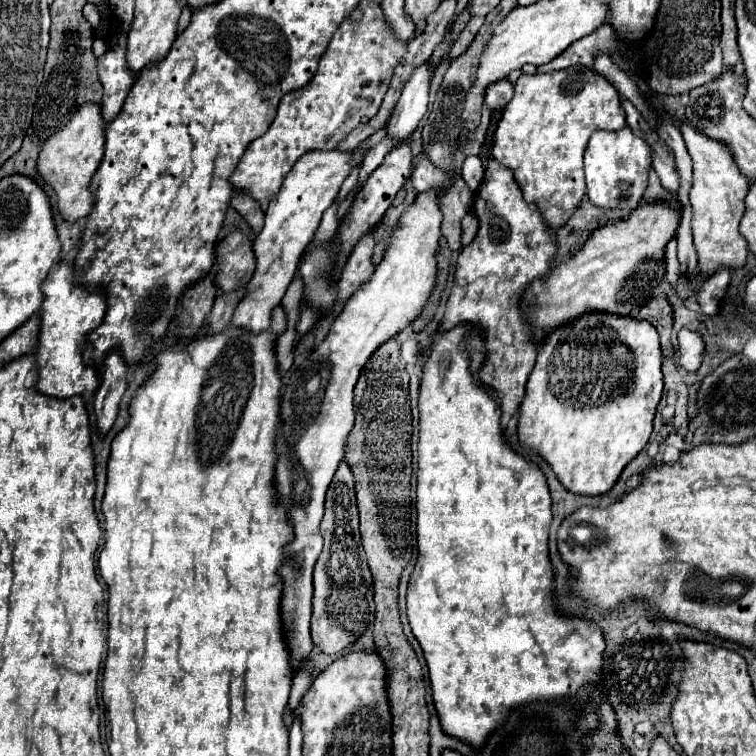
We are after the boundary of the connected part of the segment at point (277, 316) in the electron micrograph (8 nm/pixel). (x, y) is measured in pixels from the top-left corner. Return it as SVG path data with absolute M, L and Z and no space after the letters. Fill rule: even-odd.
M276 307L276 311L272 313L272 327L270 327L270 331L278 335L284 329L286 329L286 319L284 319L284 313L282 313L282 307Z

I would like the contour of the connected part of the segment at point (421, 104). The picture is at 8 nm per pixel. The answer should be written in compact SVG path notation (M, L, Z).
M428 63L416 69L402 89L402 97L398 99L394 113L386 125L386 137L392 139L392 145L402 145L402 141L408 141L412 133L416 131L420 119L426 113L428 107L428 89L430 89L430 67Z

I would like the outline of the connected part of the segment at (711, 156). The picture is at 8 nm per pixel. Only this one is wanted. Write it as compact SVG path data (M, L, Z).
M682 123L680 131L686 141L688 153L694 161L690 203L694 209L692 231L700 273L710 275L718 267L742 267L748 255L748 243L738 233L738 223L744 213L744 197L748 193L750 181L734 165L734 155L730 153L730 147L724 141L714 141L714 137L698 133L698 129L694 129L690 123Z

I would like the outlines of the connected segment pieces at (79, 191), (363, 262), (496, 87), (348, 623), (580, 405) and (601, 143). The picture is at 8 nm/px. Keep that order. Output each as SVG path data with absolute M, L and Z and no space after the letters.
M86 103L78 113L54 133L42 147L38 157L38 173L58 195L58 211L68 221L78 221L90 215L96 199L90 191L90 179L98 171L104 157L104 117L98 103Z
M370 229L360 241L358 245L354 245L344 271L340 275L338 281L338 303L344 303L352 293L356 293L356 289L360 289L374 273L376 265L372 261L372 253L374 253L374 229Z
M504 77L502 81L496 81L494 85L488 85L486 89L486 103L490 109L504 109L506 103L512 99L514 85Z
M342 461L328 493L326 513L320 523L324 549L314 567L314 599L312 599L312 641L322 653L338 653L352 645L374 623L372 575L366 563L358 531L358 509L354 493L354 477Z
M590 311L590 313L584 313L584 315L576 317L570 323L564 323L564 325L556 327L554 331L544 335L544 339L540 341L538 359L536 359L534 371L530 373L528 385L526 385L526 395L524 395L524 401L520 405L520 417L518 417L520 443L538 451L550 463L556 477L562 481L562 485L568 491L578 493L578 495L602 495L602 493L610 491L612 485L616 483L616 479L620 477L622 469L644 449L644 445L648 443L648 437L652 433L652 419L654 419L654 413L656 413L656 405L662 397L660 363L662 363L660 341L658 341L658 333L656 333L654 325L650 325L650 321L642 321L642 319L636 319L636 317L630 317L630 315L622 317L622 315L614 315L614 313L608 315L608 313Z
M628 125L620 131L596 131L590 137L584 155L586 195L590 203L596 207L634 211L648 189L650 169L652 169L650 145L646 145L642 137L636 137Z

